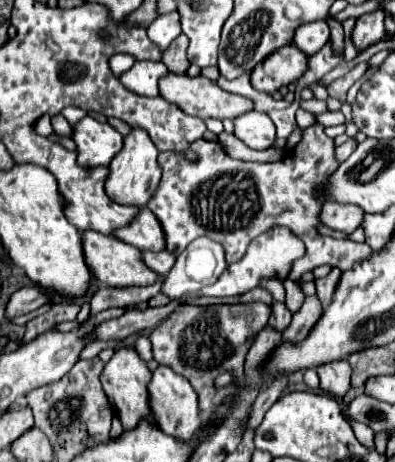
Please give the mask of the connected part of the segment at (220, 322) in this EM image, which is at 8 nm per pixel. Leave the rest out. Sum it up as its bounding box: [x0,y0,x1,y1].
[149,302,271,416]

